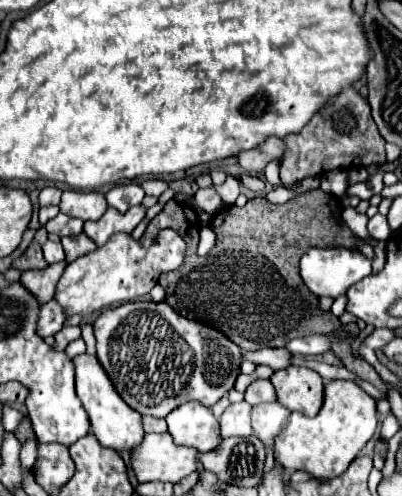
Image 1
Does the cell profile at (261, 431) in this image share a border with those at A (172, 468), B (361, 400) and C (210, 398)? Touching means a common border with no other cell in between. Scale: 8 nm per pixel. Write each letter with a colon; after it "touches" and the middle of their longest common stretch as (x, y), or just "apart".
A: apart
B: touches (282, 431)
C: apart

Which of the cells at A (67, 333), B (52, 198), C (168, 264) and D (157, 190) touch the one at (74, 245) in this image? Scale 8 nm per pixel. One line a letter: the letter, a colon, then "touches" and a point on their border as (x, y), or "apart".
A: apart
B: apart
C: touches (82, 256)
D: apart

